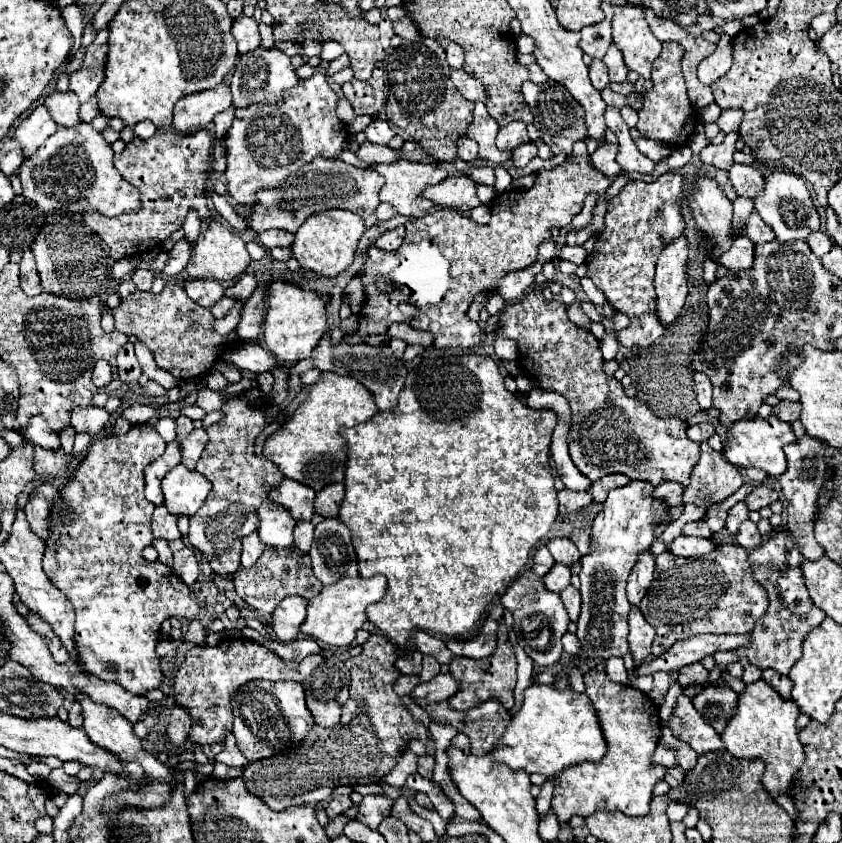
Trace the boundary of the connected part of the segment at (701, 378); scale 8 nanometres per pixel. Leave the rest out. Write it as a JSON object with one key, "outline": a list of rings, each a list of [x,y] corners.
{"outline":[[[694,374],[694,382],[696,382],[696,396],[698,396],[698,404],[702,410],[708,410],[712,406],[712,384],[704,374]]]}

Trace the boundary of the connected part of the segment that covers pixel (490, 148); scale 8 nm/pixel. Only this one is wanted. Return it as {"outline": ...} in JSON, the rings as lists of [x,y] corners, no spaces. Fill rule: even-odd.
{"outline":[[[476,102],[474,104],[474,122],[468,126],[466,136],[476,140],[476,144],[478,144],[478,158],[480,160],[504,164],[504,162],[508,162],[512,158],[512,152],[496,148],[494,140],[496,140],[498,130],[500,130],[500,126],[488,114],[486,106],[482,102]]]}

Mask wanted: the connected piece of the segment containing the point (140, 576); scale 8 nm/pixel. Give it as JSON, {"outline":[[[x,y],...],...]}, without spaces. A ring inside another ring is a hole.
{"outline":[[[134,424],[118,438],[98,438],[90,444],[84,460],[76,466],[68,482],[58,492],[50,512],[50,538],[46,540],[44,572],[50,582],[66,594],[76,610],[74,648],[78,666],[102,680],[114,680],[132,694],[144,694],[162,682],[156,644],[160,626],[168,616],[196,616],[198,604],[190,588],[172,572],[172,568],[150,564],[142,558],[142,548],[150,546],[154,504],[144,498],[144,468],[164,454],[166,442],[148,424]]]}

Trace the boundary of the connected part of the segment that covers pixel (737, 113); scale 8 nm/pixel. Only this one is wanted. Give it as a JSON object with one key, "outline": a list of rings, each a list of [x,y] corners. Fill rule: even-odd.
{"outline":[[[730,108],[730,110],[722,110],[720,118],[716,120],[716,124],[722,128],[722,132],[738,132],[738,126],[742,122],[742,110],[738,108]]]}

